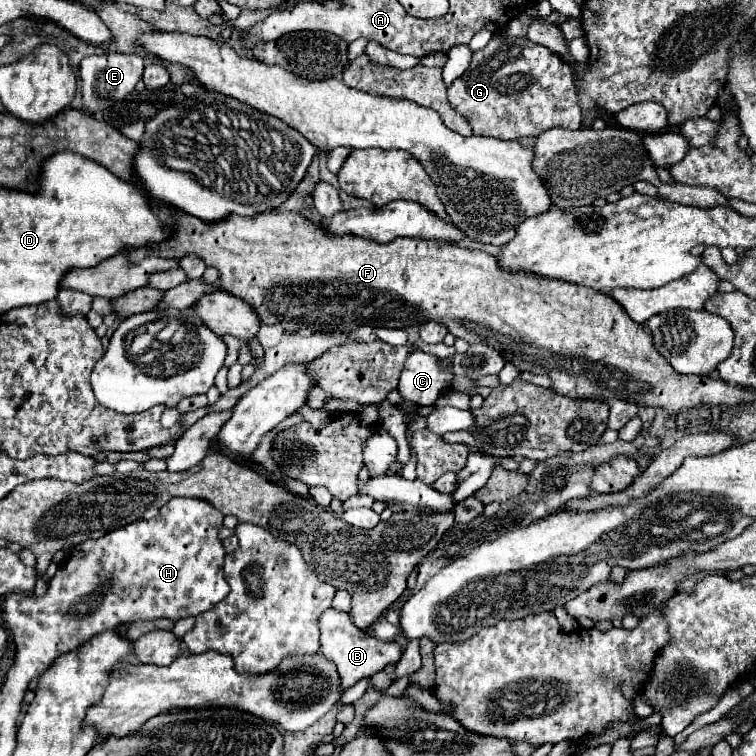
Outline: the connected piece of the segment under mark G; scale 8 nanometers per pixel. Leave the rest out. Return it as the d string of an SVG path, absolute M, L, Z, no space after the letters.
M494 35L484 49L474 51L468 71L448 87L448 101L452 109L458 111L470 123L474 135L490 135L506 141L520 137L536 137L540 135L540 131L552 127L578 129L582 123L582 113L578 107L576 85L570 65L562 61L560 55L552 53L544 45L530 43L526 37L508 39Z

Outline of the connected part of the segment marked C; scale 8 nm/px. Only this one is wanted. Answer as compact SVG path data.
M414 351L402 369L398 391L416 405L434 405L436 399L450 387L452 369L442 369L436 357Z

